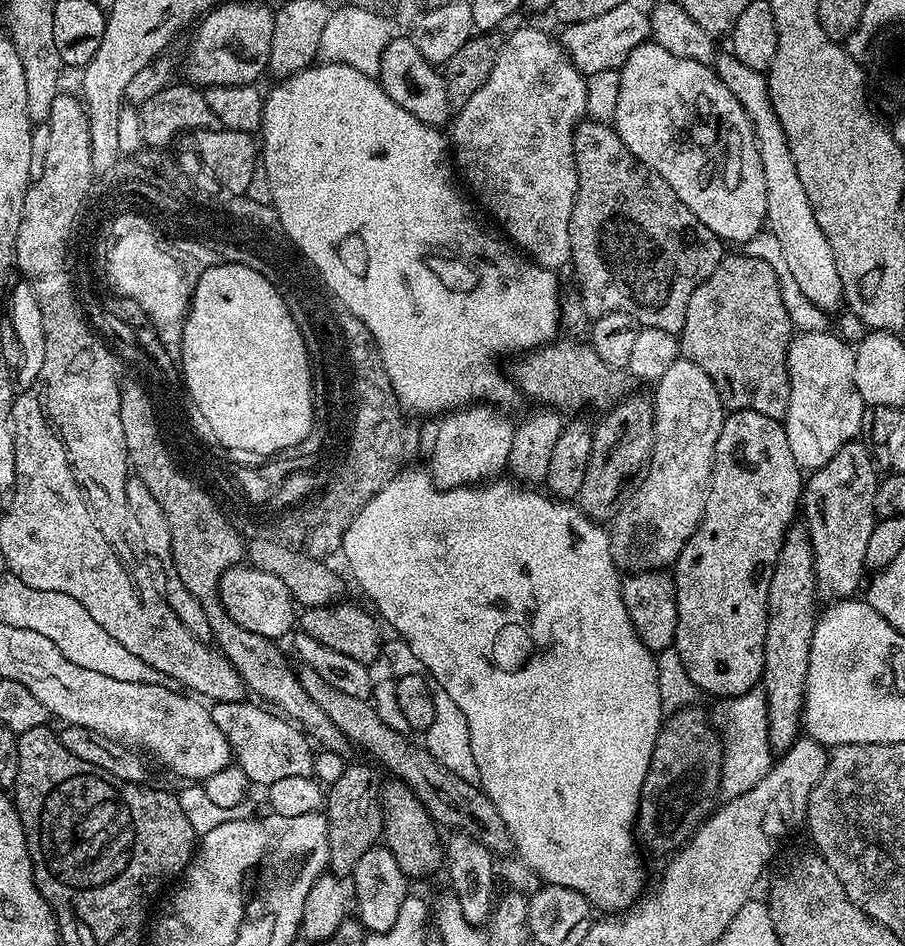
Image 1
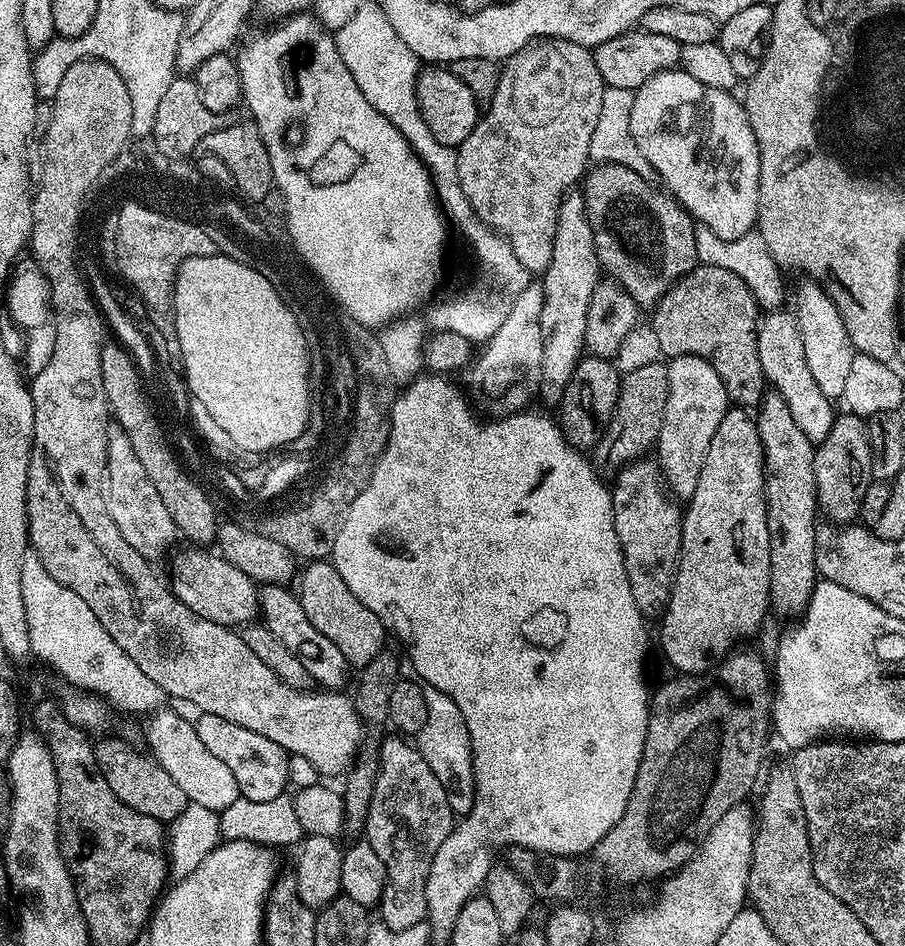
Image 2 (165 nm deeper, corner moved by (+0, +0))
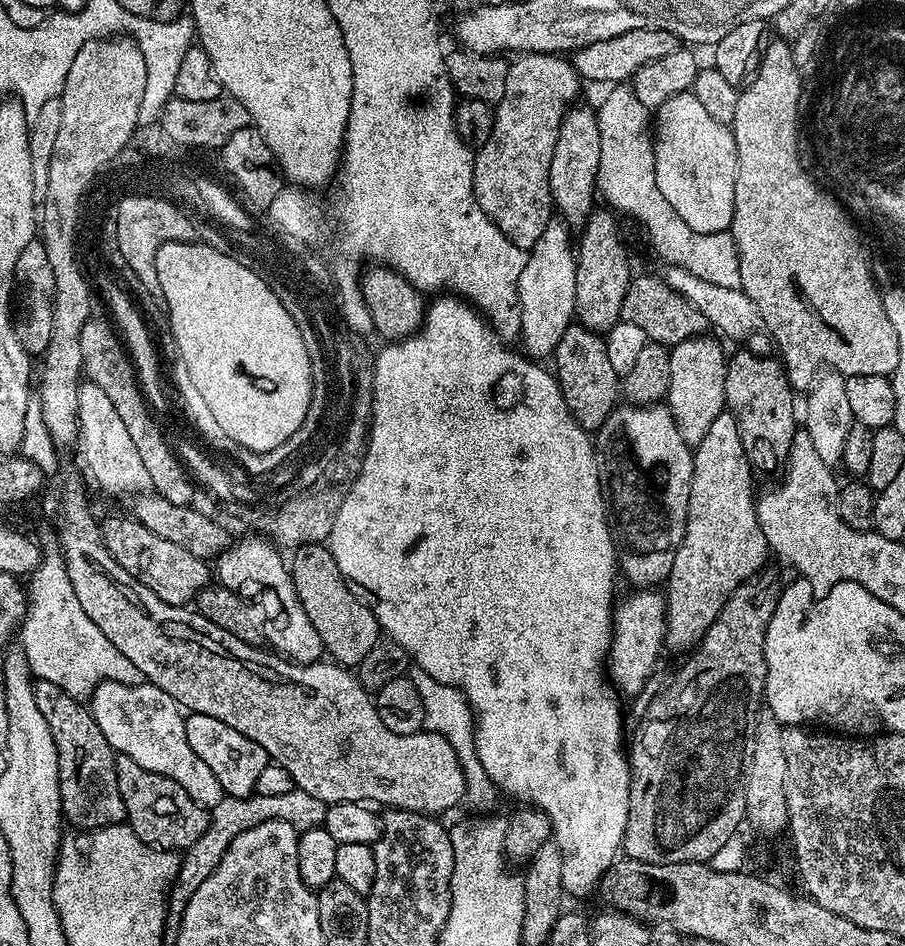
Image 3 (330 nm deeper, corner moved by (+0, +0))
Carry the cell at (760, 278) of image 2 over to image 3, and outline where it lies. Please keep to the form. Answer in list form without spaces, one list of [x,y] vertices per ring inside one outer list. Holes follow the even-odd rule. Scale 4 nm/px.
[[[627,83],[609,87],[604,101],[596,108],[600,165],[596,186],[617,213],[637,216],[660,256],[669,265],[684,267],[703,281],[726,288],[740,287],[740,259],[731,231],[702,234],[690,230],[682,218],[662,198],[654,170],[654,120],[650,109],[638,102],[638,94]]]

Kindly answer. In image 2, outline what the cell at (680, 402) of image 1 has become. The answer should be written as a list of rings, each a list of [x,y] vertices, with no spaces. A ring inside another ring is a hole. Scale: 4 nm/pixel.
[[[673,356],[668,364],[668,397],[660,427],[658,463],[662,479],[677,501],[686,502],[698,486],[698,474],[702,462],[706,462],[706,450],[710,450],[710,438],[718,430],[718,422],[728,412],[730,401],[722,378],[706,362],[697,356]]]

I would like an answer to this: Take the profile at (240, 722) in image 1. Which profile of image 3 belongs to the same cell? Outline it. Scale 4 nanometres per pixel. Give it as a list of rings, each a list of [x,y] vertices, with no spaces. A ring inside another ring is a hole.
[[[193,712],[185,715],[184,725],[186,726],[186,742],[190,742],[190,750],[210,766],[214,778],[222,782],[222,790],[226,796],[251,796],[256,791],[258,777],[262,770],[270,762],[266,750],[254,742],[254,738],[246,738],[246,734],[238,734],[226,722],[218,718],[210,718],[210,714],[198,714]]]

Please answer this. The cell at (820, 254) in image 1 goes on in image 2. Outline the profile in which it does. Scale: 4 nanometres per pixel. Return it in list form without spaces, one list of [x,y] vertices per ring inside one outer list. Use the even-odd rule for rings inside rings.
[[[807,282],[796,292],[796,308],[794,315],[800,325],[802,346],[806,350],[806,366],[810,366],[810,374],[814,374],[814,382],[818,382],[818,390],[829,398],[843,397],[846,390],[846,378],[850,375],[850,362],[854,355],[852,339],[844,325],[844,319],[836,308],[832,297],[821,285]]]

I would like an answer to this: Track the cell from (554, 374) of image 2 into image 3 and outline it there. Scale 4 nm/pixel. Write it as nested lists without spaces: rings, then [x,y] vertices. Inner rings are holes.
[[[573,107],[560,124],[554,146],[554,158],[550,158],[550,179],[548,180],[555,211],[572,226],[583,225],[594,211],[594,205],[597,203],[595,200],[598,200],[596,186],[598,166],[600,165],[598,118],[595,107],[580,107]]]

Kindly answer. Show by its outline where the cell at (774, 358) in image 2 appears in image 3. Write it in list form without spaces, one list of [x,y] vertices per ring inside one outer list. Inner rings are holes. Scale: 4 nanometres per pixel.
[[[667,265],[665,272],[662,272],[662,279],[667,282],[671,289],[682,294],[687,301],[695,306],[700,313],[708,320],[713,329],[721,332],[721,337],[729,336],[732,340],[745,340],[747,351],[757,352],[759,356],[767,356],[773,351],[774,341],[767,331],[765,331],[764,319],[754,306],[744,289],[726,288],[717,286],[712,282],[703,281],[696,274],[691,274],[684,267]]]

